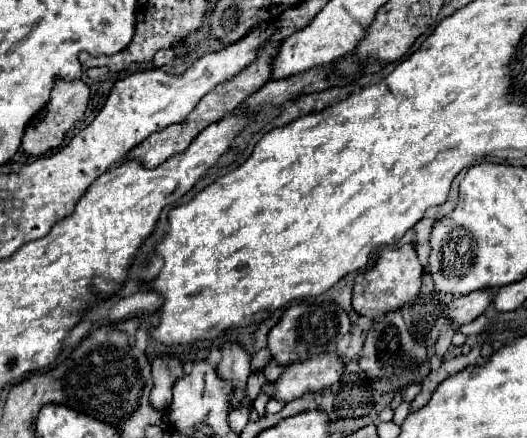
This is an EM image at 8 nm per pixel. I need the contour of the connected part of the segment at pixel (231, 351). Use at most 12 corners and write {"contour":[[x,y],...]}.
{"contour":[[237,342],[221,346],[219,376],[233,380],[233,408],[245,396],[251,354]]}

